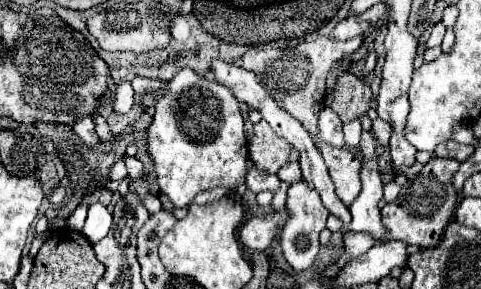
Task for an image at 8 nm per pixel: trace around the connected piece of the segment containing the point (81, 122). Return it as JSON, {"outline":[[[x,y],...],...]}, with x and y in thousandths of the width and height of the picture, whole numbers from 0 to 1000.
{"outline":[[[164,401],[152,429],[152,457],[185,505],[198,505],[206,498],[206,471],[198,457],[198,429],[193,429],[193,408],[189,401]]]}

